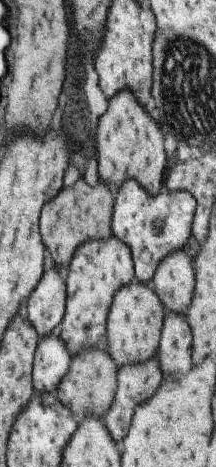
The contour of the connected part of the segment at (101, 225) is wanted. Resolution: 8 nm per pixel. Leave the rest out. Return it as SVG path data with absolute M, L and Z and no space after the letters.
M80 177L72 189L60 191L58 197L44 205L40 211L40 239L58 271L65 272L74 252L85 241L105 240L111 236L111 213L115 198L113 192L110 186L100 181L95 187L90 187L86 178Z

